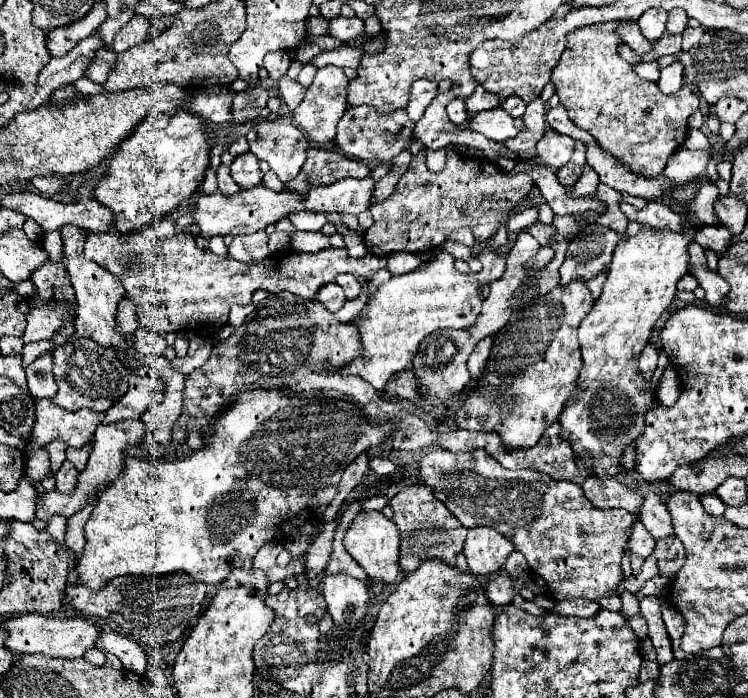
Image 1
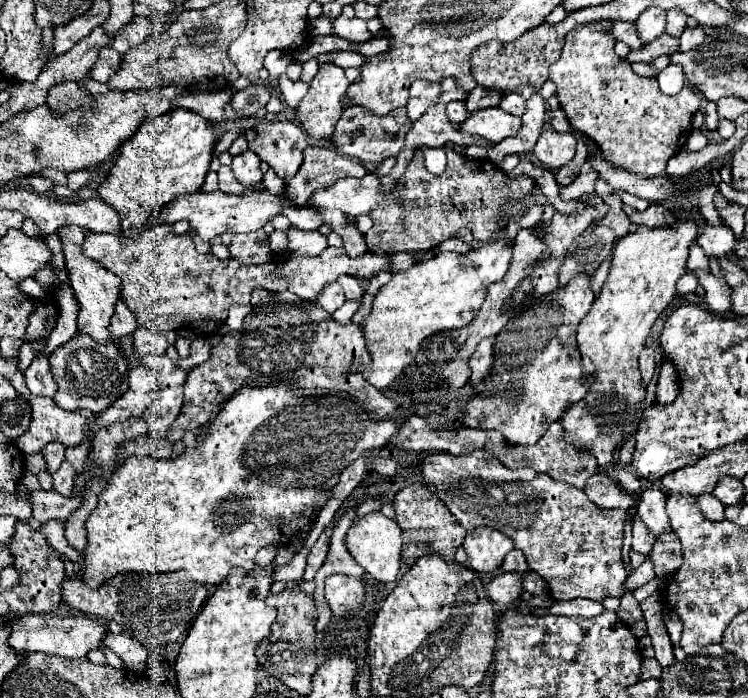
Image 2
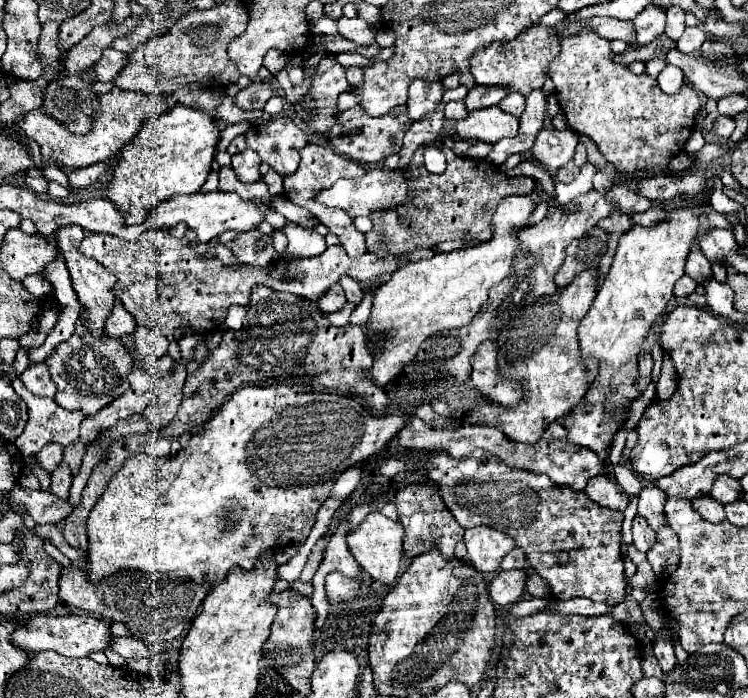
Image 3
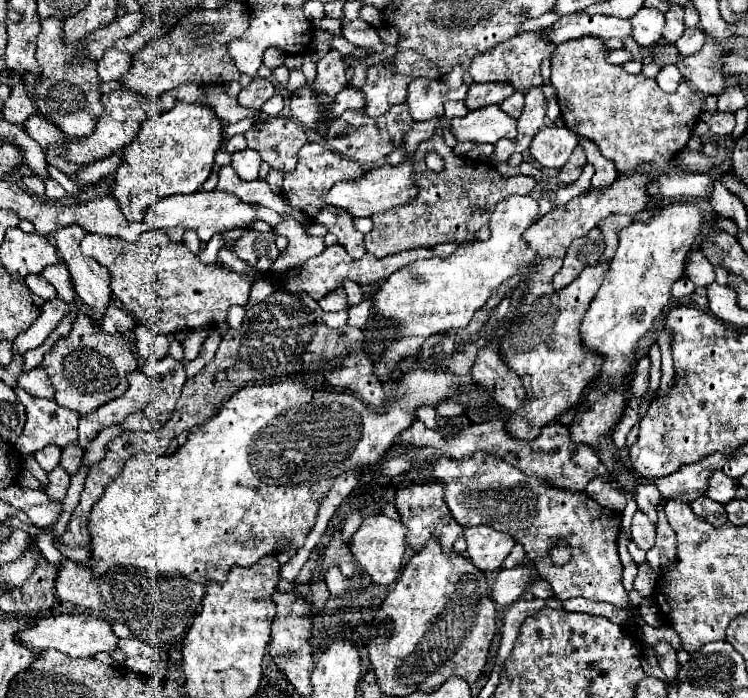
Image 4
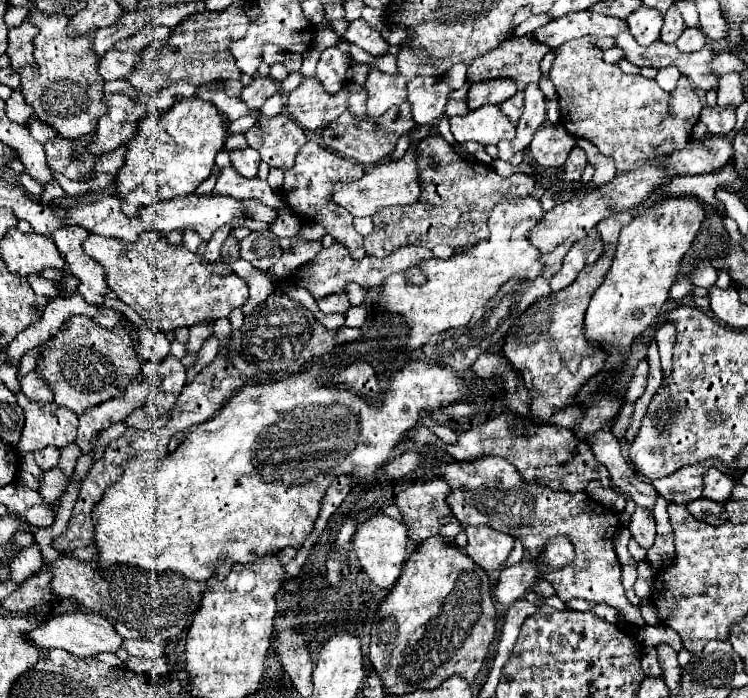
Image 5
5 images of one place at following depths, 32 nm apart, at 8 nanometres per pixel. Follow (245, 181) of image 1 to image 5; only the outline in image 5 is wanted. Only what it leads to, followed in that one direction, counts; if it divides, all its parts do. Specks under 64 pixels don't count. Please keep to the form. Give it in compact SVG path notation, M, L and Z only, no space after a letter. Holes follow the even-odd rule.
M248 146L242 150L230 150L230 158L232 158L232 166L238 170L240 176L256 178L258 164L260 164L260 156L256 150L252 150Z

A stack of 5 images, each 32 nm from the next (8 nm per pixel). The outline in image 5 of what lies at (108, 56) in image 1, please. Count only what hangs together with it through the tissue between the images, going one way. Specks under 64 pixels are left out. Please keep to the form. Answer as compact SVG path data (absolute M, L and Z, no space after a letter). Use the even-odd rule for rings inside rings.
M110 50L104 54L104 58L100 60L98 72L104 80L120 80L120 78L128 78L130 72L142 62L140 54L134 52L120 52L120 50Z

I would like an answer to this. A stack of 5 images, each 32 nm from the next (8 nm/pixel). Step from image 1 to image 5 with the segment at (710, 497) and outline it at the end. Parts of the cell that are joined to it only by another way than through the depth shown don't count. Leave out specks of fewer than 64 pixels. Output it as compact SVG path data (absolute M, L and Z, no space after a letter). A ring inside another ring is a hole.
M698 498L698 500L692 500L690 504L686 504L686 508L696 520L702 520L702 522L712 524L712 526L720 526L728 520L724 504L716 504L714 500Z

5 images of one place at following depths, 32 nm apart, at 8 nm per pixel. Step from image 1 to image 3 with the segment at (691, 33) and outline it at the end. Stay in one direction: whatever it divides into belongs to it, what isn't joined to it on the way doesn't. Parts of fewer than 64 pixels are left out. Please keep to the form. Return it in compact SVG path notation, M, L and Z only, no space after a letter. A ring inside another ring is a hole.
M700 26L686 28L684 34L682 34L682 38L676 42L676 48L680 52L684 52L684 54L690 54L690 52L698 50L704 44L704 40L706 40L706 34L704 34L704 30Z

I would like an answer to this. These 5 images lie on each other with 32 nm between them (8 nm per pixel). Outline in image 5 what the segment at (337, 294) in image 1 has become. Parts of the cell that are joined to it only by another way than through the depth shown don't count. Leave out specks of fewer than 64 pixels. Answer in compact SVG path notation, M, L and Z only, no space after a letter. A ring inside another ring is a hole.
M344 292L342 296L324 296L324 298L318 300L318 308L324 314L346 314L348 308L350 308L348 294Z

